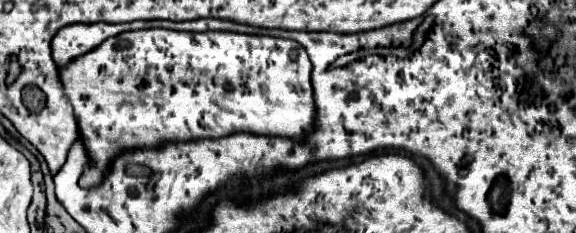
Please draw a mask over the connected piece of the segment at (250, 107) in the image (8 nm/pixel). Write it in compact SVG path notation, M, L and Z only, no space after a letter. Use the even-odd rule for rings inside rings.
M136 30L136 32L122 32L118 36L108 38L98 48L74 58L72 62L58 66L58 76L64 86L64 92L68 96L68 102L72 106L74 118L78 122L80 138L84 144L84 150L88 154L86 170L80 176L80 186L94 188L104 182L106 172L110 170L114 158L118 158L124 152L132 150L146 150L146 148L160 148L170 142L192 142L192 140L218 140L226 138L230 134L248 132L256 136L278 136L278 138L290 138L290 140L304 140L308 134L312 134L312 128L316 124L316 104L314 104L314 92L310 84L310 60L306 50L294 42L294 40L282 40L272 36L250 36L250 34L234 34L234 32L174 32L174 30Z

